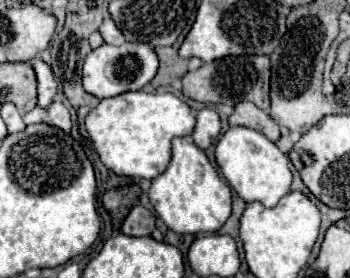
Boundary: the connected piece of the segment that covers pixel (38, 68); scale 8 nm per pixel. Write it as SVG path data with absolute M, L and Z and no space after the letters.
M36 62L34 72L38 78L38 100L52 100L54 94L58 92L58 84L54 80L50 66L44 62Z

